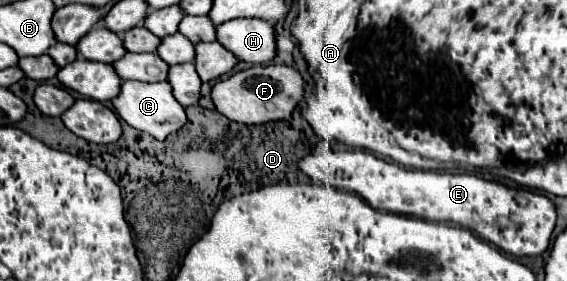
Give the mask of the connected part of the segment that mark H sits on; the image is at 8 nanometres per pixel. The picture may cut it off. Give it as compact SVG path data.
M236 18L216 26L216 40L238 60L264 64L276 56L274 24L260 18Z

